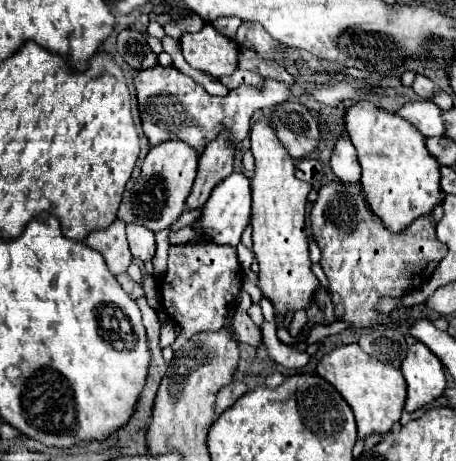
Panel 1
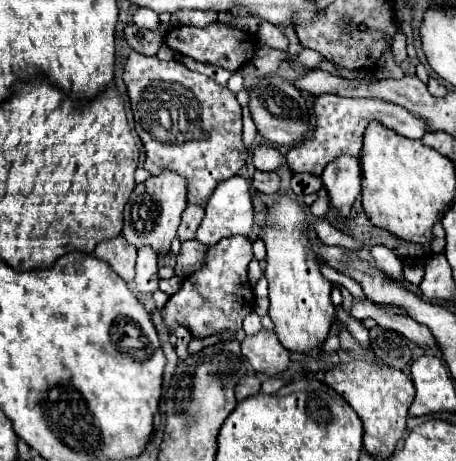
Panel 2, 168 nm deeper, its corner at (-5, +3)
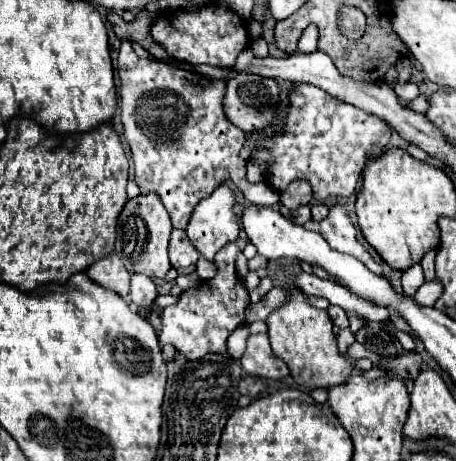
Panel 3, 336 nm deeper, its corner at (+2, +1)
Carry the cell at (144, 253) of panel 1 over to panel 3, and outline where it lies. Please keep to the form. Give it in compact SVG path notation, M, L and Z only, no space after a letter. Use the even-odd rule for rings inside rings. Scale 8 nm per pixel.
M131 275L131 293L129 299L133 305L141 307L141 309L151 309L157 297L157 287L153 283L151 277L147 275Z

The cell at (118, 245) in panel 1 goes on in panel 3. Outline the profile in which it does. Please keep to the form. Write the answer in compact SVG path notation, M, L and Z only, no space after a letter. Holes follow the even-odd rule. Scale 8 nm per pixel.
M115 253L99 259L85 273L93 283L115 291L121 297L125 297L129 293L131 275L129 275L129 271L125 269L125 265L121 263L121 259Z

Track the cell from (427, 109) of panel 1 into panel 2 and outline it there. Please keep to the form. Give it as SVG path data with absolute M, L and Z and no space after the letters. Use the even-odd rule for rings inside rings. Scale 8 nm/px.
M322 95L322 97L316 97L314 109L316 109L316 117L318 117L314 137L298 143L286 155L288 167L294 173L306 171L306 173L320 175L330 161L334 161L336 157L344 155L344 153L358 157L360 149L362 149L364 129L366 129L368 121L372 121L372 119L380 121L382 125L386 125L386 127L394 129L396 133L400 133L404 137L410 137L410 139L420 139L428 129L426 121L422 117L416 117L414 113L408 113L408 109L404 109L402 105L388 103L388 101L382 101L382 99L348 99L348 97L338 97L338 95Z

